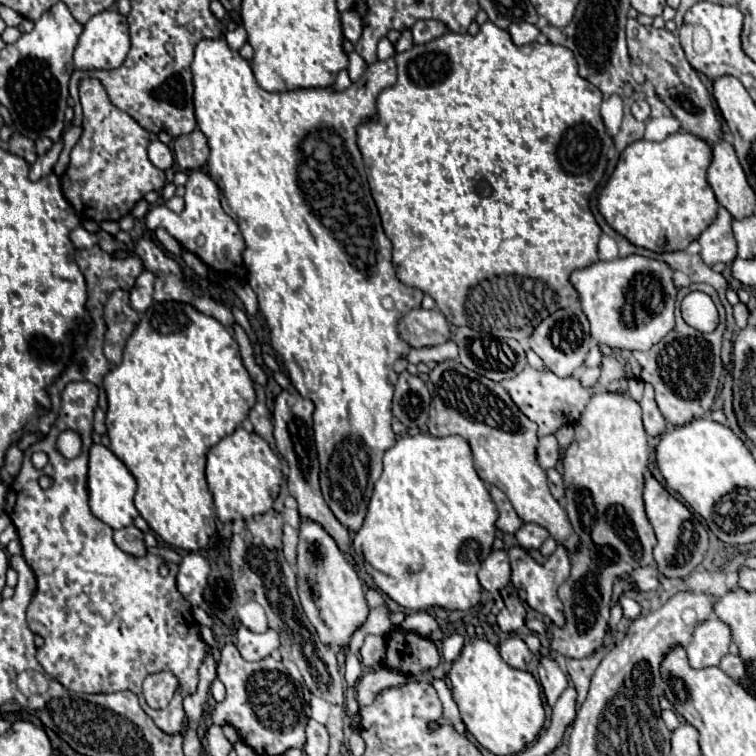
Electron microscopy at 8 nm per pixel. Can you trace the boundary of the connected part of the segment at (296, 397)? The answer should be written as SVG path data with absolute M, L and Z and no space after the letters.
M282 391L276 397L276 405L274 405L274 437L276 437L276 449L280 451L280 455L290 463L290 473L288 473L288 489L290 495L298 501L298 511L302 519L312 519L316 523L320 523L338 543L338 547L346 553L348 557L348 549L350 549L350 537L348 537L348 529L344 525L340 525L340 521L334 517L334 513L330 511L330 507L326 505L322 493L320 493L320 485L318 485L318 459L316 459L316 447L314 447L314 431L312 431L312 413L314 413L314 403L310 399L304 399L300 393L296 391Z

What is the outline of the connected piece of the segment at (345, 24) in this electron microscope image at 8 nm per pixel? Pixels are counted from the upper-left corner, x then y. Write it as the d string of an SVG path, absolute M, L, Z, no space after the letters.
M346 11L342 13L342 31L344 31L344 37L352 43L356 43L362 35L362 19L356 11Z

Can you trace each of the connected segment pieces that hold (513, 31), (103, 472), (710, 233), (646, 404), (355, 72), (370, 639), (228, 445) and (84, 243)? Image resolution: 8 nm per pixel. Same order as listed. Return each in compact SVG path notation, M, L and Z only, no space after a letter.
M514 23L508 27L508 33L516 45L526 45L532 43L540 31L530 23Z
M94 443L88 451L88 505L92 513L112 529L124 529L132 525L132 521L138 517L138 511L132 501L134 493L136 479L126 469L126 465L108 447Z
M720 207L716 219L708 225L708 229L698 237L698 243L702 247L700 257L706 265L714 265L718 261L730 265L736 257L736 241L730 229L732 215Z
M650 383L644 385L644 397L640 401L640 407L642 407L642 421L644 421L644 427L646 427L646 433L650 437L656 437L656 435L662 435L664 429L666 429L666 421L654 401L654 389Z
M352 52L348 55L349 57L349 66L348 73L352 82L357 81L362 73L365 71L367 64L365 61L358 55L356 52Z
M366 635L364 639L364 647L360 649L362 655L362 663L372 667L372 669L382 669L384 663L384 637L378 635Z
M236 427L234 433L226 435L208 451L206 461L206 481L214 495L214 507L220 521L230 521L232 513L242 517L254 517L266 513L280 493L280 461L270 449L270 445L256 433L248 433Z
M78 225L78 227L74 227L74 229L70 231L70 239L72 239L72 243L74 243L76 249L88 249L88 247L92 247L92 245L98 241L96 235L88 233L82 225Z

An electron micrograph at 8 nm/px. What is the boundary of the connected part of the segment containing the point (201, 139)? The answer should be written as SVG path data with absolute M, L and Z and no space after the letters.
M192 131L188 135L180 135L174 139L174 159L182 171L190 173L194 169L202 169L208 159L208 145L202 131Z

